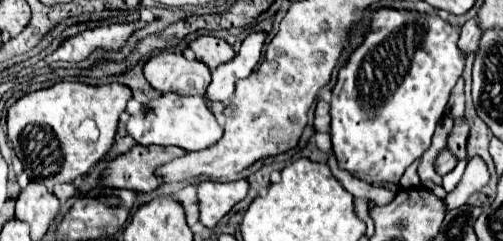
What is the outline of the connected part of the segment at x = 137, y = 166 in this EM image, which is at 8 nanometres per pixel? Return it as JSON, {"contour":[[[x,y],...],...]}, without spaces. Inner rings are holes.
{"contour":[[[135,145],[131,151],[115,157],[107,165],[103,173],[103,185],[125,187],[131,191],[153,191],[161,185],[161,177],[157,177],[157,169],[165,165],[165,161],[173,161],[183,155],[185,149]]]}

